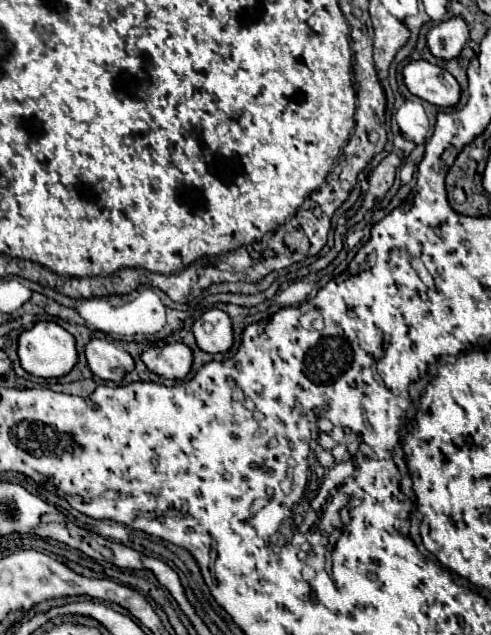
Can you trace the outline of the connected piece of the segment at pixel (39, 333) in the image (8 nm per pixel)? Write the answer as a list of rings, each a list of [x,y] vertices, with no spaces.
[[[38,322],[34,324],[34,328],[22,332],[18,338],[18,356],[22,368],[32,376],[40,376],[40,378],[66,376],[78,362],[74,336],[56,322]]]

